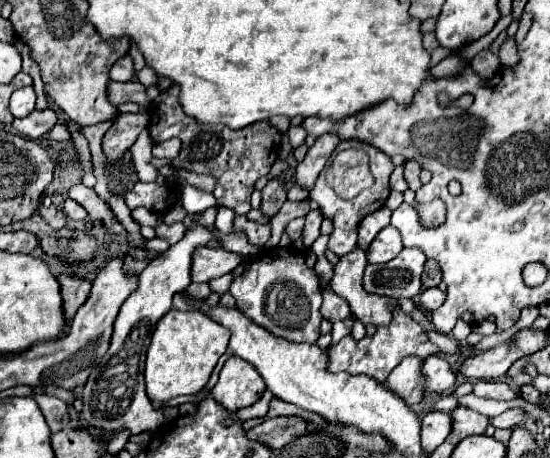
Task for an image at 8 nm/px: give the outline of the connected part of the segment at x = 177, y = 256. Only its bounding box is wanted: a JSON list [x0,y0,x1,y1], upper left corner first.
[77,224,215,434]

